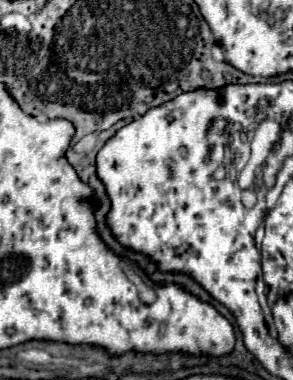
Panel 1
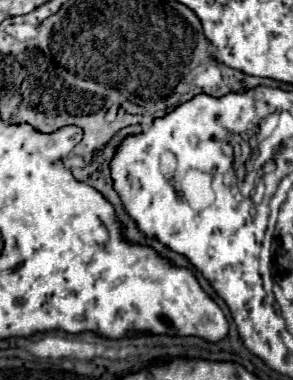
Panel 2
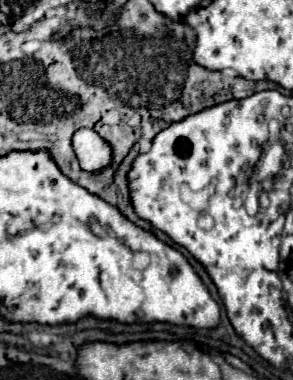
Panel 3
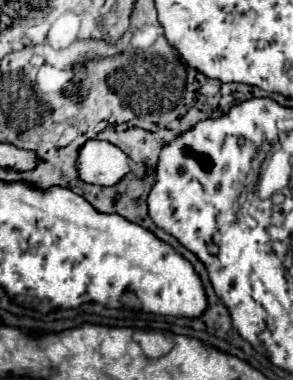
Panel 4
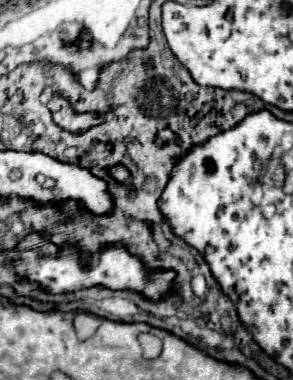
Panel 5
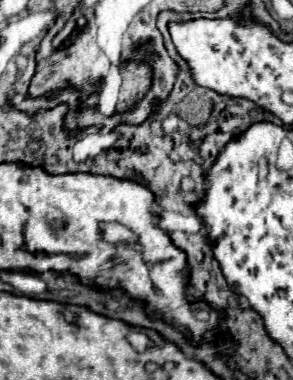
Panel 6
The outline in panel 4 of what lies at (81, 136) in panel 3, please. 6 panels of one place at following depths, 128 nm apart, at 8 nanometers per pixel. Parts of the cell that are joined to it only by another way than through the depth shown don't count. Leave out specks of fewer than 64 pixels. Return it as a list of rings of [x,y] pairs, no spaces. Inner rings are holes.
[[[88,140],[88,144],[84,144],[84,148],[80,150],[78,170],[82,180],[114,186],[130,172],[130,160],[128,156],[124,156],[124,152],[120,152],[120,148],[108,142],[104,142],[102,146]]]

